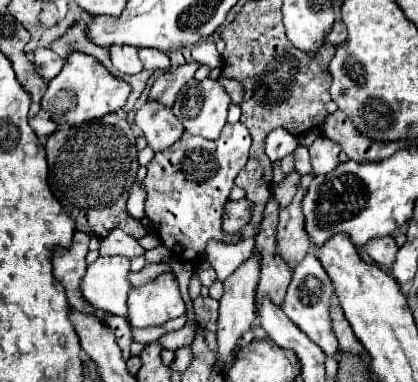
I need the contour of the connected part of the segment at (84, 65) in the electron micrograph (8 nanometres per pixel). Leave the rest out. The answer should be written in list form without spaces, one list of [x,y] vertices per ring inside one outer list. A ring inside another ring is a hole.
[[[71,53],[71,55],[67,57],[61,73],[49,81],[49,87],[47,87],[47,93],[43,95],[43,103],[41,103],[41,105],[43,105],[45,111],[49,111],[49,113],[53,115],[53,119],[55,119],[57,123],[81,125],[81,123],[85,123],[85,121],[89,121],[89,119],[97,119],[97,117],[103,117],[103,115],[107,115],[107,113],[113,113],[113,111],[121,109],[121,107],[125,105],[129,93],[131,93],[129,85],[127,85],[123,79],[113,77],[95,57],[85,55],[85,53]],[[59,91],[71,91],[71,93],[75,95],[75,99],[77,99],[75,109],[67,111],[65,117],[61,117],[61,113],[57,113],[57,111],[53,111],[53,107],[51,107],[51,111],[49,111],[49,103],[57,97]]]

